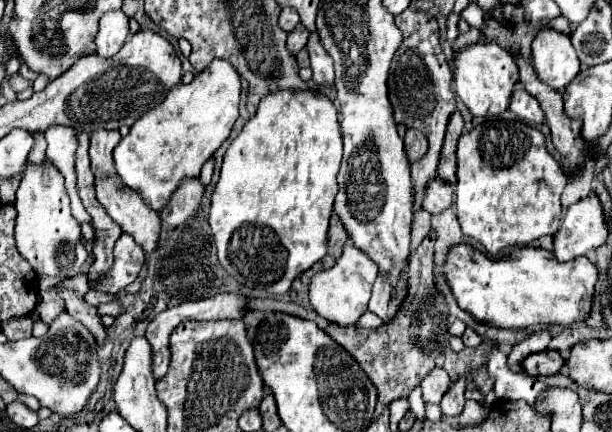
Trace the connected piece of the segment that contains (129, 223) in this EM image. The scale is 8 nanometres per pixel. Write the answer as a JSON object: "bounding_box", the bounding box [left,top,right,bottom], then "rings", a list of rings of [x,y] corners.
{"bounding_box":[90,131,160,253],"rings":[[[94,131],[90,135],[90,161],[92,161],[94,179],[96,179],[94,181],[96,199],[104,205],[104,209],[114,219],[114,223],[118,223],[124,233],[134,237],[134,241],[144,249],[144,253],[152,253],[158,247],[158,239],[160,239],[160,217],[156,211],[152,211],[148,205],[144,205],[140,195],[136,195],[136,191],[132,191],[132,189],[128,189],[122,183],[120,175],[116,173],[112,151],[118,145],[118,141],[120,141],[118,131]]]}

